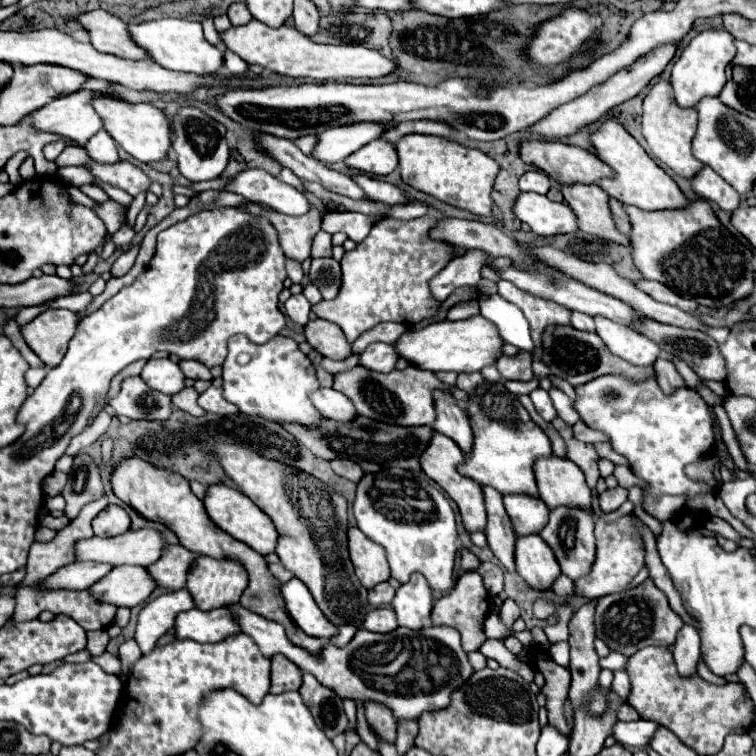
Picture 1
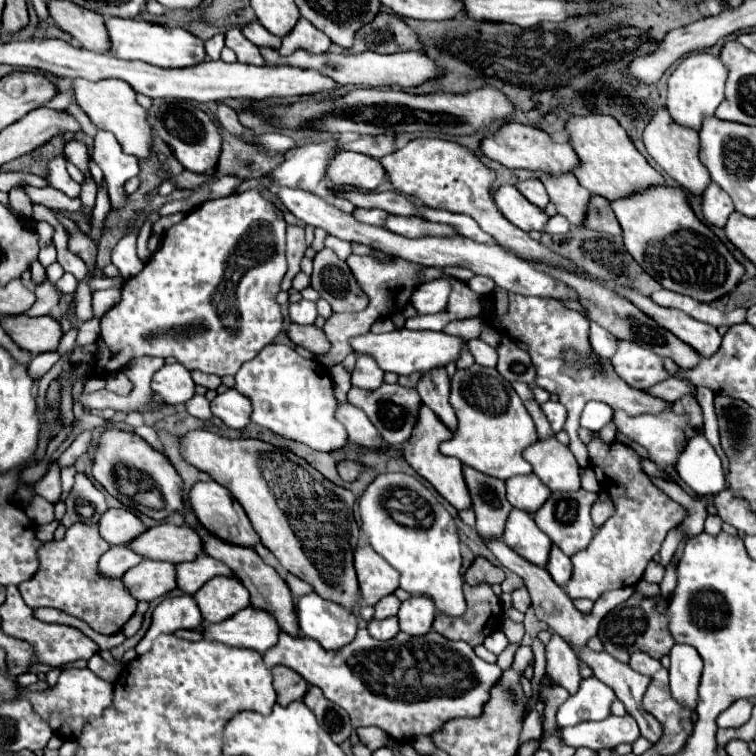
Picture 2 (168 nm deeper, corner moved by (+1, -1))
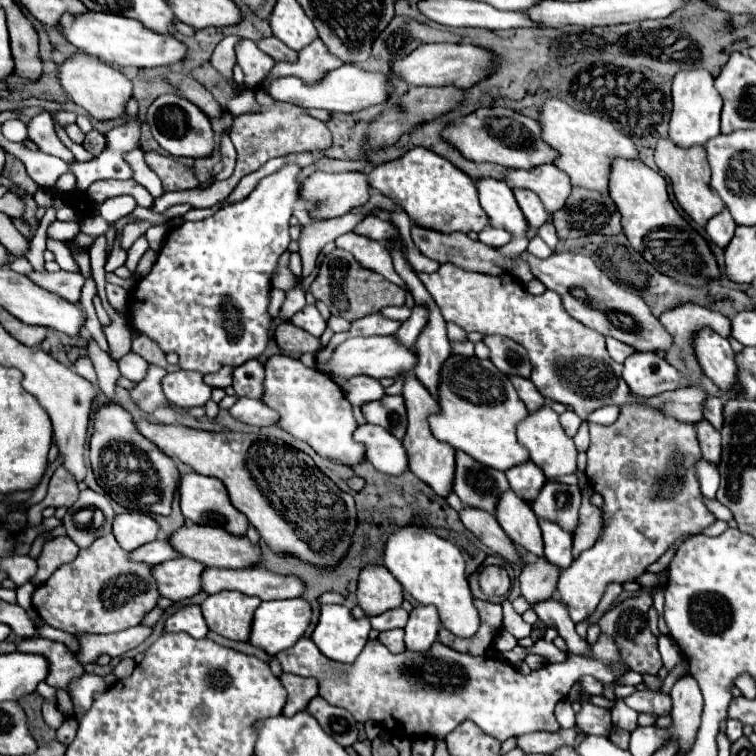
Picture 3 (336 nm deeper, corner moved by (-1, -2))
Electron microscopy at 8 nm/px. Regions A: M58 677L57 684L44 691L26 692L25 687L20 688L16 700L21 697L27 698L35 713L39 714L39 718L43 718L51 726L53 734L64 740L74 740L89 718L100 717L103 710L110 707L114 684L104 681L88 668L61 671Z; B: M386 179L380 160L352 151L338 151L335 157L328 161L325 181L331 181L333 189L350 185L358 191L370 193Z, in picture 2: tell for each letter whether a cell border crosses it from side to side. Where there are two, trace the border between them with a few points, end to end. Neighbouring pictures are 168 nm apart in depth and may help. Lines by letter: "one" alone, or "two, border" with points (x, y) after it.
A: one
B: one

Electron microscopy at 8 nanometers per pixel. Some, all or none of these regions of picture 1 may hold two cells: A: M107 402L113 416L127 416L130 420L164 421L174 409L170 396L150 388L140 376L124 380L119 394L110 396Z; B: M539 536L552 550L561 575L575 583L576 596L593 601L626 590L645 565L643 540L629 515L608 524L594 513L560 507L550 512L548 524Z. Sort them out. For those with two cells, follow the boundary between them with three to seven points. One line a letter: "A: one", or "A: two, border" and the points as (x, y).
A: one
B: two, border (597, 519), (592, 530), (595, 560), (589, 573), (574, 582)

